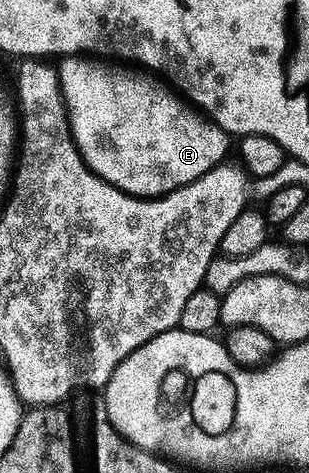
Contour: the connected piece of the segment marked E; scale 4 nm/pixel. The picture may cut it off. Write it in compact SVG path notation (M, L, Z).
M68 56L58 67L71 136L80 147L85 164L102 181L135 198L163 198L165 194L194 184L194 180L202 180L202 176L229 161L230 136L218 123L151 73L139 74L136 71L139 69L123 70L120 66L107 66L104 62L107 61L92 56Z

